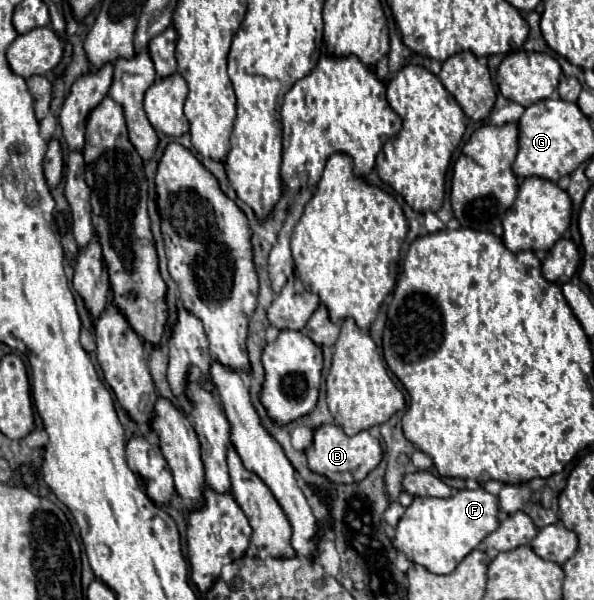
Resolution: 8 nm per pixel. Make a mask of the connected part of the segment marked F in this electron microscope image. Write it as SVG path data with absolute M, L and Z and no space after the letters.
M482 486L476 490L456 490L448 498L416 496L396 526L394 548L404 552L410 562L422 564L434 574L450 574L498 524L498 496L492 496Z

